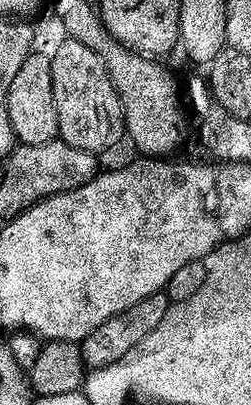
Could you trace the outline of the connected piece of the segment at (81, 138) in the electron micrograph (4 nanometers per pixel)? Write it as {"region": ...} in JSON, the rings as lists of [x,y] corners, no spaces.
{"region":[[[60,39],[55,52],[50,53],[51,69],[53,70],[53,102],[57,106],[58,139],[64,140],[69,146],[77,146],[77,150],[98,153],[105,146],[113,146],[125,134],[123,107],[119,101],[117,90],[109,78],[109,70],[105,70],[105,62],[89,46],[81,46],[81,42]]]}

